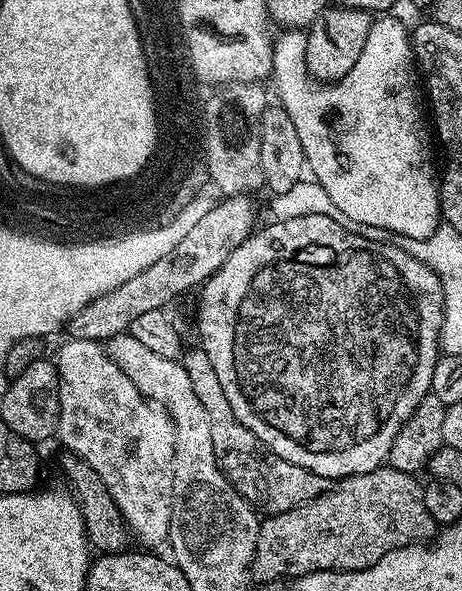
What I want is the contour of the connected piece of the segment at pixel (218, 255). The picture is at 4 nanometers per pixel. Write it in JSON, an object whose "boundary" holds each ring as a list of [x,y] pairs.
{"boundary":[[[232,195],[219,201],[223,203],[216,202],[209,209],[208,215],[179,242],[177,249],[173,249],[173,253],[161,257],[161,261],[149,265],[149,269],[145,269],[137,277],[131,277],[129,281],[125,281],[125,285],[119,285],[117,289],[85,305],[81,313],[77,313],[65,324],[65,331],[68,331],[66,334],[73,339],[112,339],[115,335],[130,332],[133,321],[137,321],[141,313],[164,309],[178,295],[202,288],[211,275],[217,273],[221,265],[225,265],[233,249],[240,247],[256,230],[255,207],[251,201],[251,195]]]}

